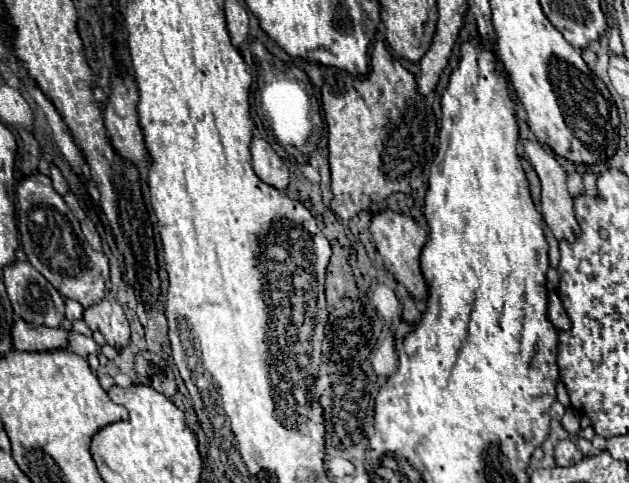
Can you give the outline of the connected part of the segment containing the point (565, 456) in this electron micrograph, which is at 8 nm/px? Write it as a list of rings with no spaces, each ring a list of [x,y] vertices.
[[[562,440],[556,446],[556,464],[558,466],[572,466],[572,462],[580,462],[582,452],[578,450],[578,446],[572,440]]]

